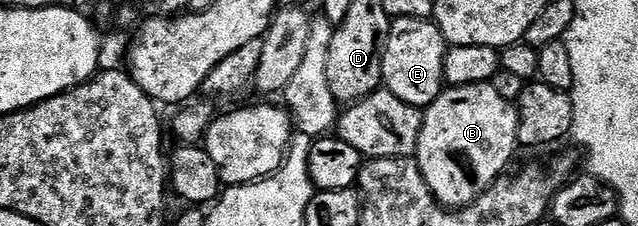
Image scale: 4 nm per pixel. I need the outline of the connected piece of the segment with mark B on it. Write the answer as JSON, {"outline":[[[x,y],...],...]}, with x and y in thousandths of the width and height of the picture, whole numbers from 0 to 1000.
{"outline":[[[770,363],[763,372],[738,372],[737,381],[697,385],[687,438],[672,460],[661,496],[665,535],[655,593],[650,717],[661,752],[661,788],[668,788],[668,823],[680,858],[688,903],[704,929],[730,920],[766,832],[771,810],[792,774],[796,721],[803,708],[809,655],[815,637],[812,611],[812,504],[804,447],[787,434],[781,398],[774,398]]]}

